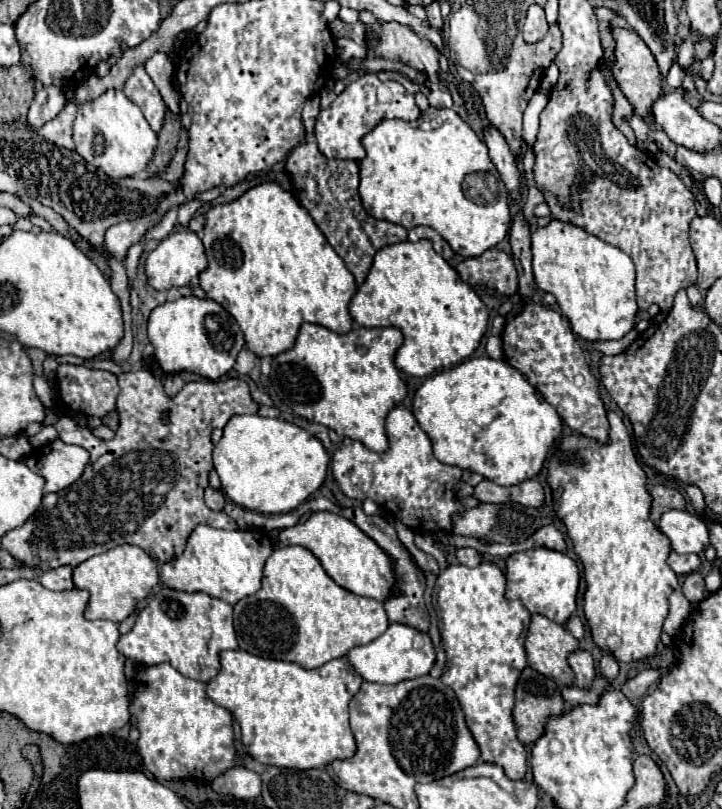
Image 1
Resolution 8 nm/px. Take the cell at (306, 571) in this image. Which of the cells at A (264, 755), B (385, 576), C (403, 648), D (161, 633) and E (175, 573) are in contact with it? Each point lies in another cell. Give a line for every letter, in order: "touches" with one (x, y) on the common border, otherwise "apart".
A: touches (289, 661)
B: touches (330, 576)
C: touches (368, 642)
D: touches (234, 627)
E: touches (261, 580)

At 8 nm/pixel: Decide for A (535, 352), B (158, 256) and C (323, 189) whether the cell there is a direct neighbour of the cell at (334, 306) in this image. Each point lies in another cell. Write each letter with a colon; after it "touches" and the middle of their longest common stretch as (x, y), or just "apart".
A: apart
B: touches (206, 258)
C: touches (325, 238)

